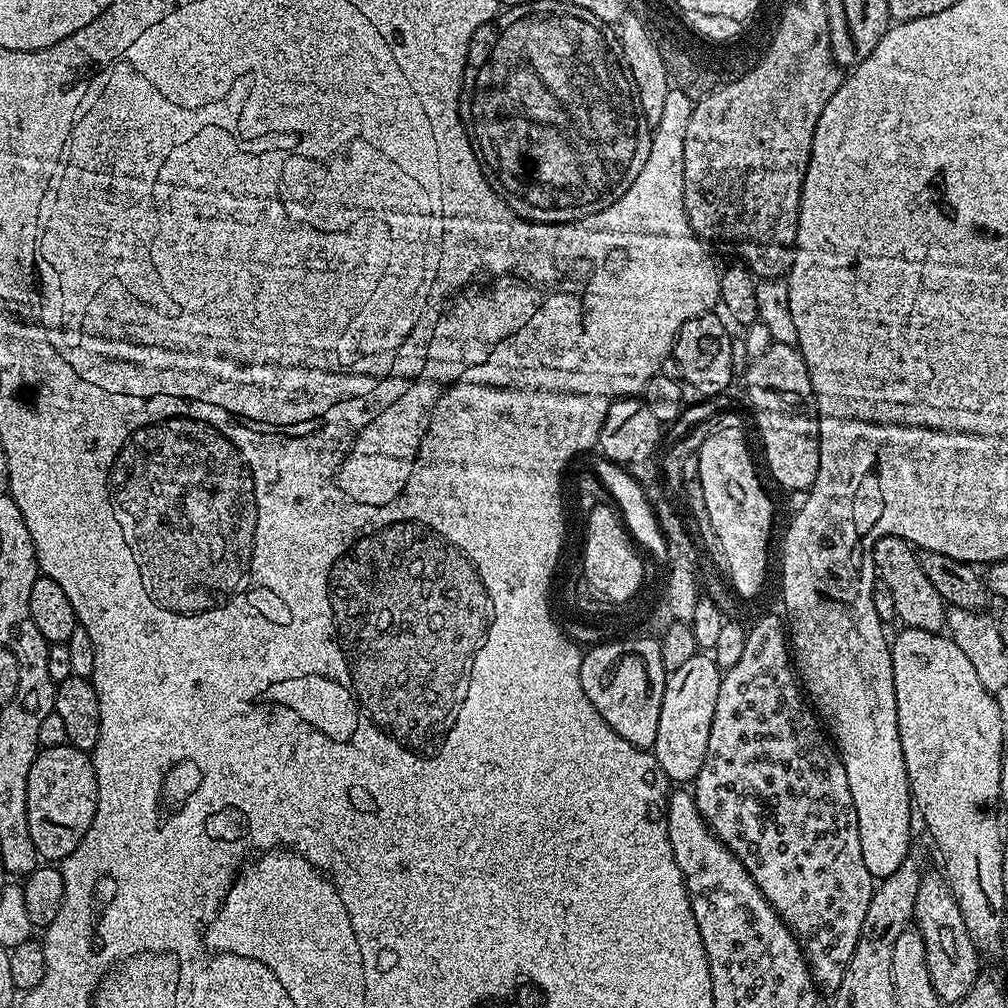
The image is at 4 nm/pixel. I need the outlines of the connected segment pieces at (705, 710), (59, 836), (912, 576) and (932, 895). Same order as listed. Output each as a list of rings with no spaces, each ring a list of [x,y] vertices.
[[[697,654],[679,670],[667,673],[662,694],[662,714],[658,714],[658,738],[654,755],[669,781],[692,782],[698,770],[702,770],[706,746],[710,746],[710,726],[714,726],[714,706],[718,706],[721,675],[722,670],[708,654]]]
[[[71,744],[45,748],[30,766],[28,779],[28,821],[36,852],[48,862],[62,862],[82,842],[94,822],[98,782],[92,757]]]
[[[882,536],[870,549],[870,561],[876,567],[876,576],[886,586],[890,586],[890,594],[894,594],[894,610],[896,620],[905,628],[917,628],[937,634],[945,631],[944,613],[946,605],[944,599],[934,590],[930,578],[920,565],[917,549],[907,540],[897,536]]]
[[[921,875],[914,910],[915,927],[920,929],[926,942],[926,962],[930,966],[930,980],[934,982],[934,990],[945,1005],[959,1005],[982,971],[982,956],[966,930],[966,922],[962,922],[962,910],[958,910],[958,902],[948,889],[948,881],[943,875]]]

